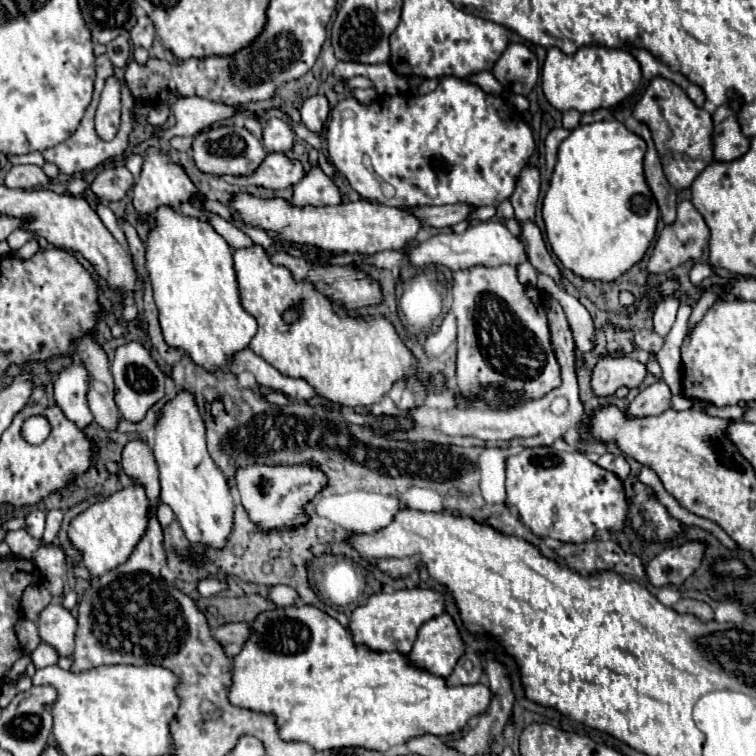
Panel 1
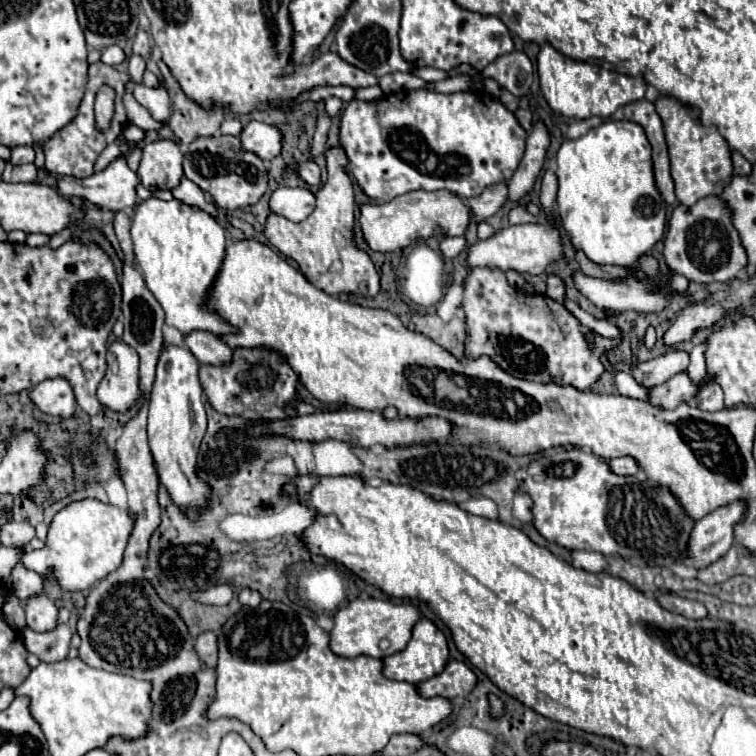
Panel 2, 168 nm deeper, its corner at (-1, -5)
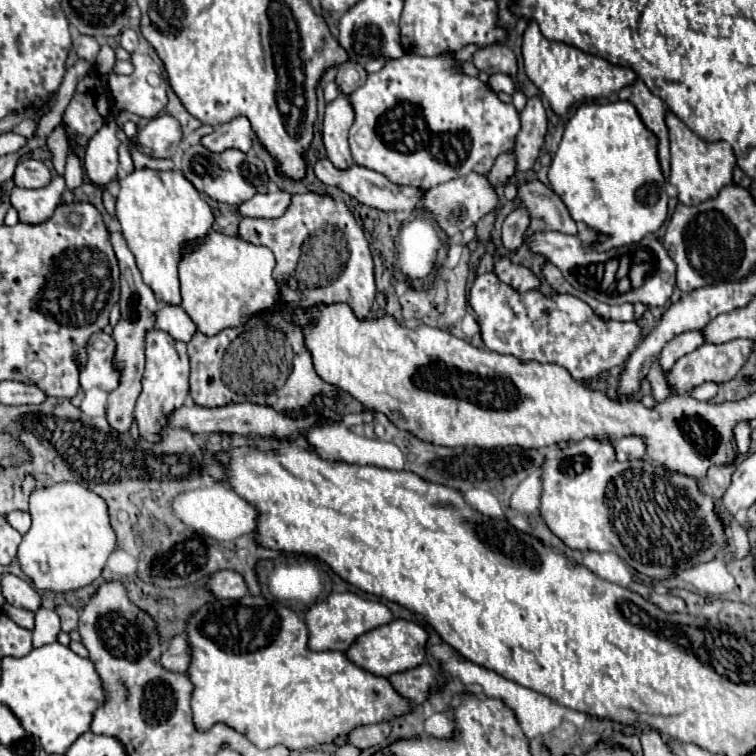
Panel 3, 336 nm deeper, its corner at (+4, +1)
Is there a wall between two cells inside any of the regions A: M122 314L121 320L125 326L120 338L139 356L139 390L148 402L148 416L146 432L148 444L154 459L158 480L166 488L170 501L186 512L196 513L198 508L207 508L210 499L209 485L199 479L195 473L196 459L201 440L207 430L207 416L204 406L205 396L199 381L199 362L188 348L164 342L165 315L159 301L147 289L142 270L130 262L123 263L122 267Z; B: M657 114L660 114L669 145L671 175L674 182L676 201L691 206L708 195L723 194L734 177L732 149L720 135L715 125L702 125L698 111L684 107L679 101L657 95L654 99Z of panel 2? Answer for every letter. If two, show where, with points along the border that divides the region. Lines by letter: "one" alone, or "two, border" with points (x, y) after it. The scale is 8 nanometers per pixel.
A: two, border (164, 342), (156, 360), (155, 376), (147, 400)
B: one

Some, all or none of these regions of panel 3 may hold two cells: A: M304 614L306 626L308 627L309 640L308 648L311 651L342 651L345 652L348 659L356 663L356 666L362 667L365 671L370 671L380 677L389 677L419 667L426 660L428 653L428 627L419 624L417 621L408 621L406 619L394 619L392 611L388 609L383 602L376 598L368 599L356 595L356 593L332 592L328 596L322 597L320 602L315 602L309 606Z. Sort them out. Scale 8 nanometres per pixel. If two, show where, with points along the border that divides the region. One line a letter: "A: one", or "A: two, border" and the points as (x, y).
A: two, border (394, 619), (365, 632), (344, 651)

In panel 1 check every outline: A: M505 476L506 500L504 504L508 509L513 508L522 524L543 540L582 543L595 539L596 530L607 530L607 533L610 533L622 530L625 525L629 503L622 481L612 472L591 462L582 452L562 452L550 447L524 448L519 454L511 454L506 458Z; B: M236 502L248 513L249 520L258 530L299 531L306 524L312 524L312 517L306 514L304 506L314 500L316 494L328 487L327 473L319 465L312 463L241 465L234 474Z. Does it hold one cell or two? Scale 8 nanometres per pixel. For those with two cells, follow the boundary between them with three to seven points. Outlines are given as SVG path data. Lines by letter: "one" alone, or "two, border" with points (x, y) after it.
A: one
B: one

